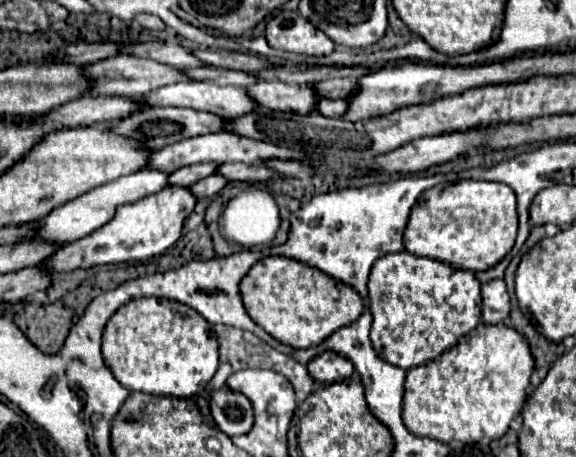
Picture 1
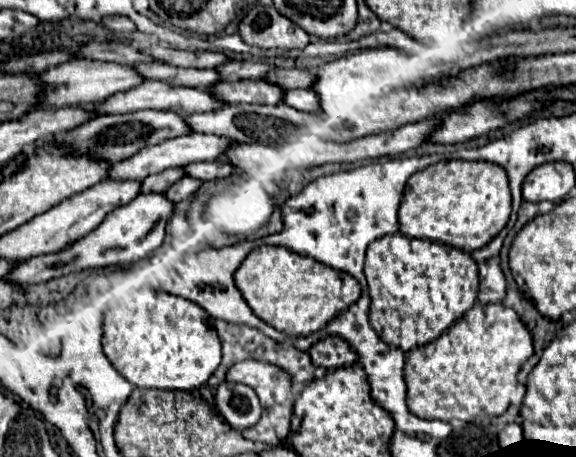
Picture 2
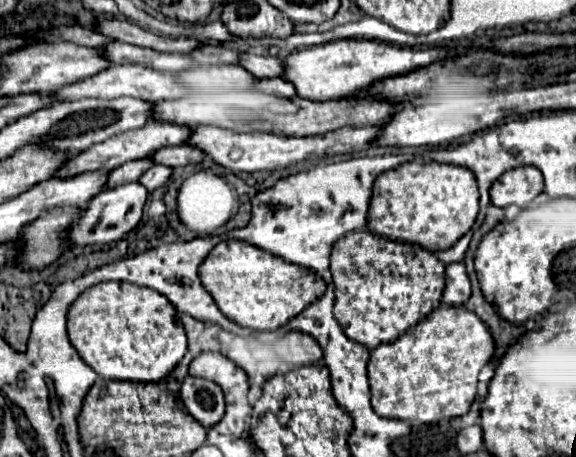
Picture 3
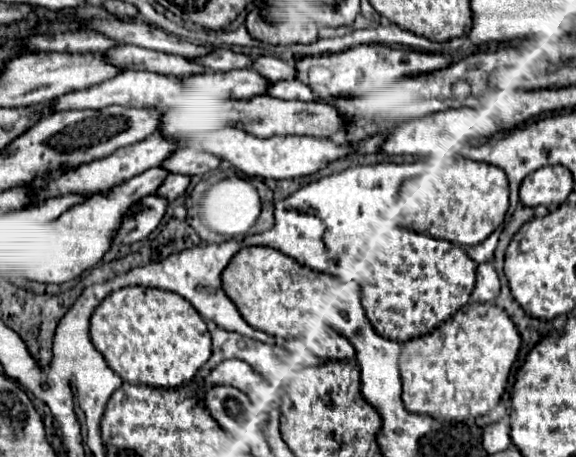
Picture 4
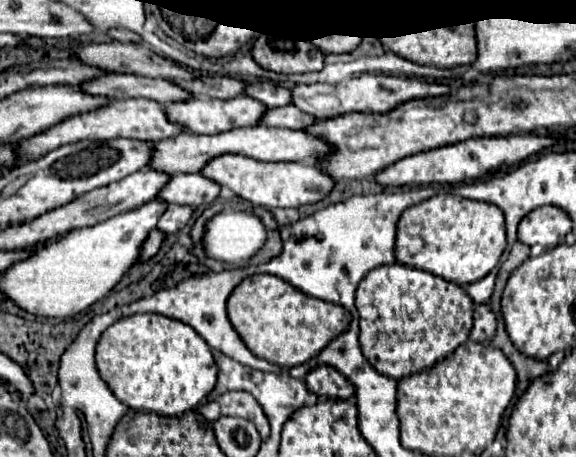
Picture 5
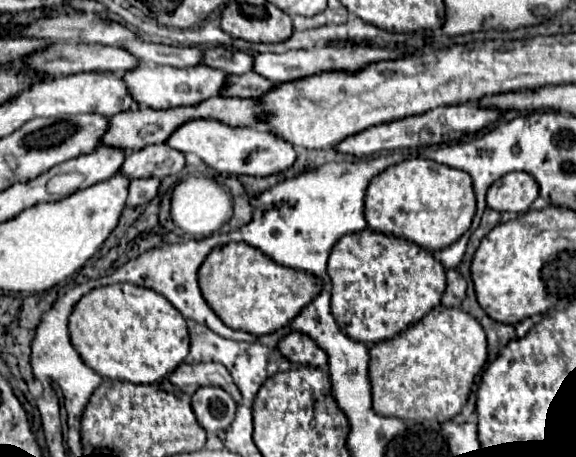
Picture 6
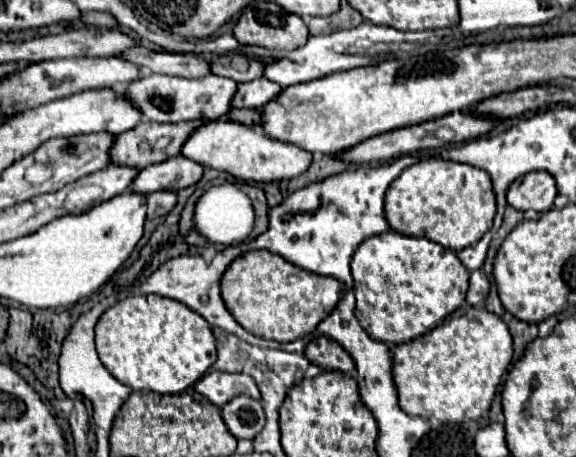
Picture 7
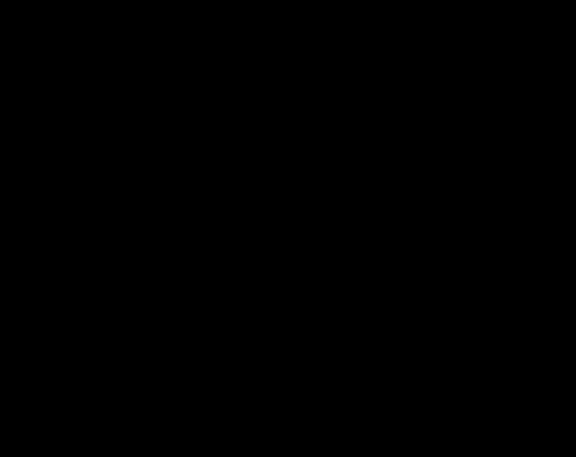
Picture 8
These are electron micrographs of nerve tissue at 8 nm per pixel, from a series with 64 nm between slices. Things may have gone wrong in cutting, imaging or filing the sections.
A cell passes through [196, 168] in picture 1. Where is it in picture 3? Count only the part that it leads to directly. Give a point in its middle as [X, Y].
[131, 171]

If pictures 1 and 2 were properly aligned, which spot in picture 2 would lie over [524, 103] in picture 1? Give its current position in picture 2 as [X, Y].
[513, 81]

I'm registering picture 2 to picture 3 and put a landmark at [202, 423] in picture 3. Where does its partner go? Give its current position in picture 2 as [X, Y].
[240, 430]

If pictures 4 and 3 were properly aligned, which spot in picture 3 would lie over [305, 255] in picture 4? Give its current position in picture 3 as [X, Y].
[281, 249]

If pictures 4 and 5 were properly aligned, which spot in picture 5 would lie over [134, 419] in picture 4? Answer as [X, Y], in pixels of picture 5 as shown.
[139, 446]

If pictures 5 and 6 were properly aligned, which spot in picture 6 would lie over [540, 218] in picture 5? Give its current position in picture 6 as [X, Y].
[511, 183]

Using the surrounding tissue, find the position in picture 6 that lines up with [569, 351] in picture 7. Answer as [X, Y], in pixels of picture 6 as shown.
[542, 354]

